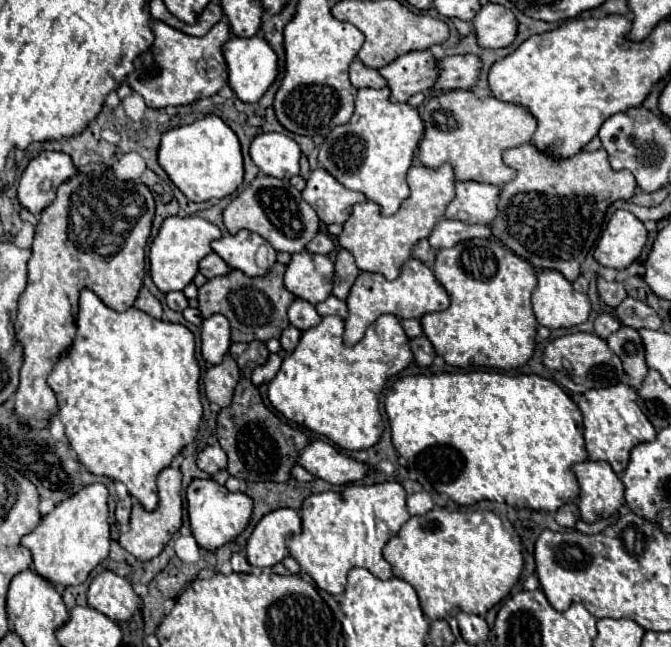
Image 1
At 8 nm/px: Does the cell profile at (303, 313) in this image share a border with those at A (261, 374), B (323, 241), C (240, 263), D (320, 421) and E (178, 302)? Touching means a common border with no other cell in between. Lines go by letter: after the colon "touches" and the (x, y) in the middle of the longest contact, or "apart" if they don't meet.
A: apart
B: apart
C: apart
D: touches (314, 326)
E: apart

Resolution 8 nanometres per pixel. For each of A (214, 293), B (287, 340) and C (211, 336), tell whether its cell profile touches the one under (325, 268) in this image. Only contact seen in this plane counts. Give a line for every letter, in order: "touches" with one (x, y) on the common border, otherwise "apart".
A: touches (284, 284)
B: apart
C: apart

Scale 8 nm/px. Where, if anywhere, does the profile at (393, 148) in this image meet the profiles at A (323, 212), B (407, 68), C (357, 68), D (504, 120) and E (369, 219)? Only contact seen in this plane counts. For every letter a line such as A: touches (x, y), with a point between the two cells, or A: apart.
A: touches (341, 183)
B: touches (393, 101)
C: touches (370, 87)
D: touches (422, 136)
E: touches (401, 203)

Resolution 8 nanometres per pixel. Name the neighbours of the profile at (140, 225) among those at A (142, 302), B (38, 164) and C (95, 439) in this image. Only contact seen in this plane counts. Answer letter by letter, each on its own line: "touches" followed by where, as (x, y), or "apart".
A: touches (136, 296)
B: touches (56, 192)
C: touches (75, 335)

